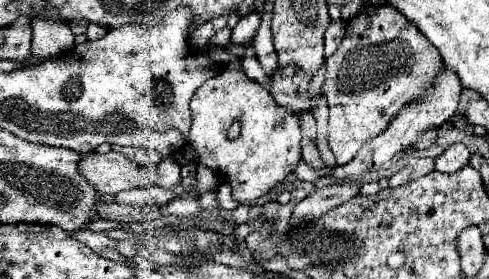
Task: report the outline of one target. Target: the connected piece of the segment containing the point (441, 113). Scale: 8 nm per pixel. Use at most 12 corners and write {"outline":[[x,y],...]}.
{"outline":[[443,66],[347,166],[319,158],[315,118],[299,114],[303,160],[323,176],[355,180],[391,168],[421,132],[457,112],[461,82]]}

